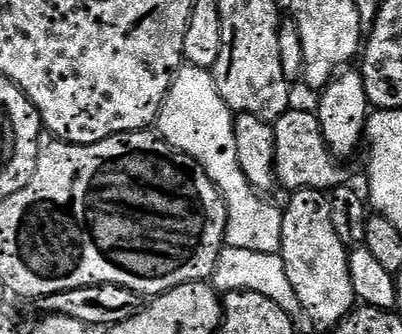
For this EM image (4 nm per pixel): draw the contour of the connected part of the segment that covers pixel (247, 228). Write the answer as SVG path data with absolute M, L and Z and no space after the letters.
M183 66L174 75L164 106L156 121L156 131L178 152L190 156L212 178L226 203L226 244L263 254L282 251L282 208L269 204L244 178L236 159L235 113L220 98L214 73L209 68Z

